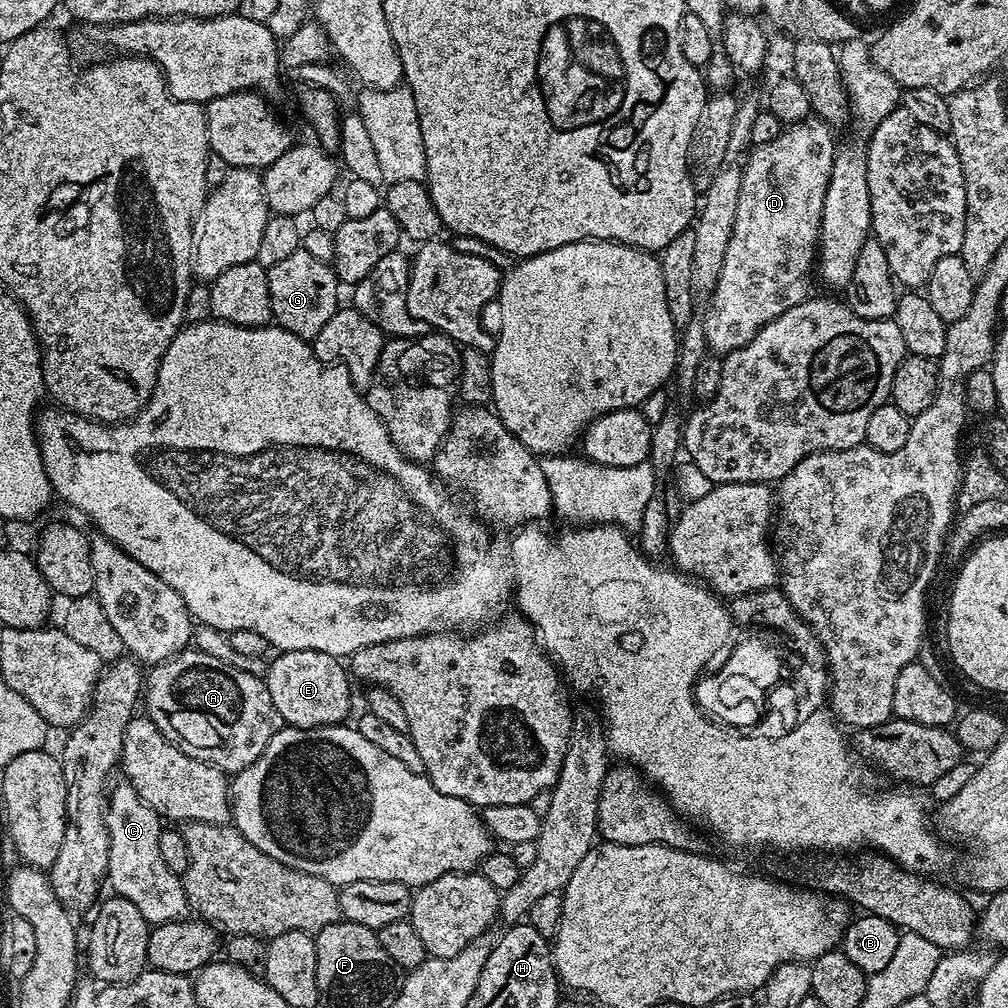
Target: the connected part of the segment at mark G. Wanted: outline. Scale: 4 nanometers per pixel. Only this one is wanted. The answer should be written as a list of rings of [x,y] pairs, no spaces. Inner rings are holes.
[[[303,250],[290,254],[290,258],[285,258],[283,262],[278,262],[278,266],[268,269],[268,281],[273,321],[304,340],[311,342],[337,310],[336,273],[331,263],[318,261],[313,254]]]

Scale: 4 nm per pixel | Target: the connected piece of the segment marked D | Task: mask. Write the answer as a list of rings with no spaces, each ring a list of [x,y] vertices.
[[[800,120],[787,125],[778,138],[755,145],[749,152],[746,170],[742,174],[738,214],[734,218],[730,246],[726,246],[722,272],[718,274],[712,299],[706,304],[708,313],[702,316],[706,342],[713,353],[727,354],[746,346],[754,334],[774,322],[774,318],[809,299],[808,283],[812,276],[814,280],[814,269],[818,264],[822,206],[837,146],[837,141],[832,140],[832,132],[833,129],[823,120]]]

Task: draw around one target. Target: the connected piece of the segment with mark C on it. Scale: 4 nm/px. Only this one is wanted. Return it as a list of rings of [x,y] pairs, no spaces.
[[[122,782],[110,792],[108,802],[108,837],[110,838],[110,854],[108,855],[107,883],[112,884],[111,891],[117,896],[126,898],[142,910],[142,918],[148,920],[149,925],[169,924],[172,920],[183,920],[189,915],[190,905],[184,893],[183,879],[166,862],[162,860],[162,850],[158,848],[162,831],[162,817],[138,795],[132,785]]]

